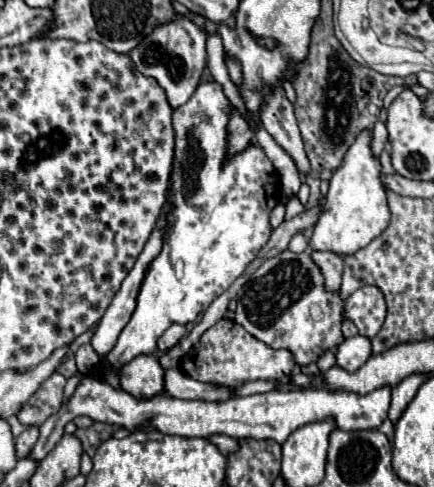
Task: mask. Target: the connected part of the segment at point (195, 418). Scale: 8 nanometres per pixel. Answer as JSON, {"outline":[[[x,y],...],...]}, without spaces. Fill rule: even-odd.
{"outline":[[[83,376],[77,390],[69,398],[65,406],[51,418],[47,418],[39,426],[39,440],[29,452],[29,460],[39,462],[45,458],[53,446],[63,436],[63,426],[71,422],[75,416],[85,414],[95,422],[105,422],[113,426],[121,426],[129,430],[131,434],[137,428],[151,426],[159,430],[161,434],[169,436],[213,436],[213,434],[227,434],[235,440],[275,440],[277,444],[283,444],[291,432],[297,428],[333,416],[337,422],[337,428],[341,430],[373,430],[379,428],[381,422],[387,418],[391,402],[391,390],[375,390],[373,394],[367,394],[365,398],[357,398],[357,394],[325,394],[325,390],[273,390],[267,394],[253,394],[245,398],[229,398],[219,402],[207,402],[207,400],[177,400],[169,396],[151,396],[137,400],[125,390],[117,390],[109,386],[107,382],[95,378],[95,376]]]}

